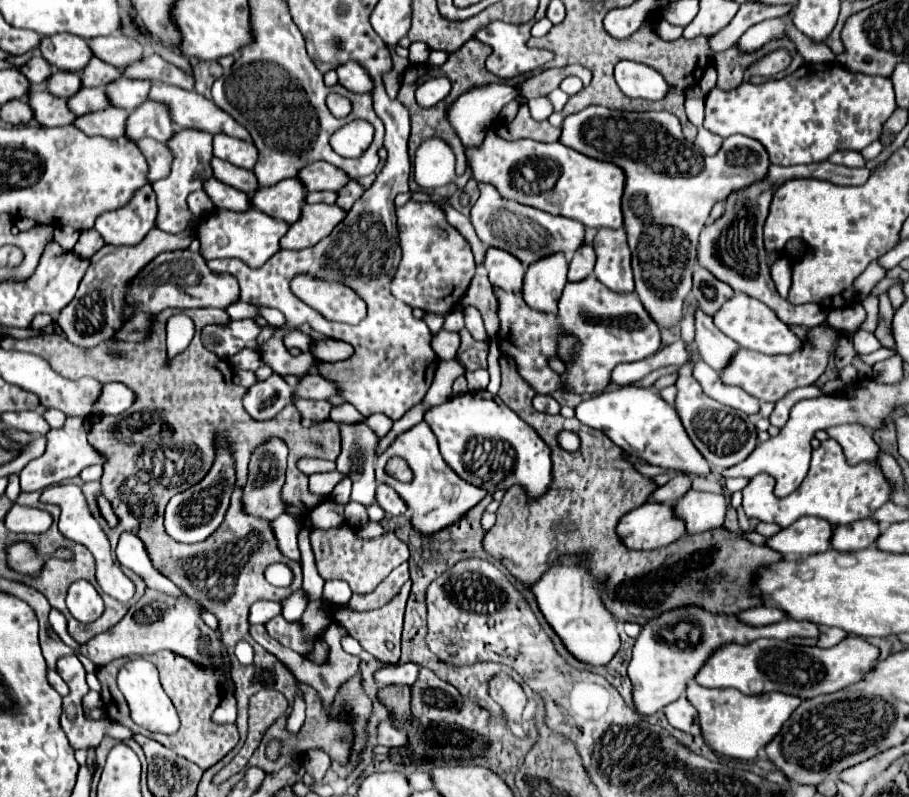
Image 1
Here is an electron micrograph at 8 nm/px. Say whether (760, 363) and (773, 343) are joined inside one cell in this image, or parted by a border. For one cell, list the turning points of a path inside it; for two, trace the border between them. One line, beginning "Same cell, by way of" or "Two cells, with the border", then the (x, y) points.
Two cells, with the border (741, 347), (756, 352), (762, 352), (762, 354), (788, 355), (794, 354), (794, 352), (801, 350), (803, 348), (804, 342)

